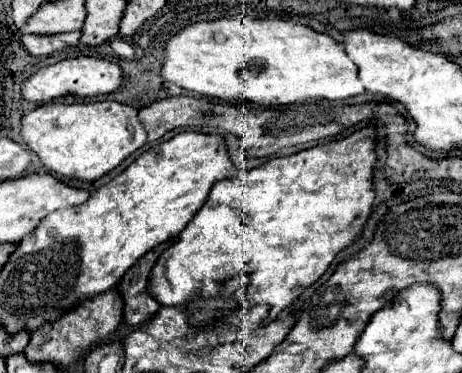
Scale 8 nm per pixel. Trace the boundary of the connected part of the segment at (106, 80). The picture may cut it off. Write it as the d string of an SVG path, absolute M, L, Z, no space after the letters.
M78 56L78 58L66 58L52 66L44 66L38 72L34 72L28 80L22 84L22 96L28 102L34 104L48 104L60 96L76 94L76 96L100 96L110 94L122 86L122 70L118 64L104 60L104 58L92 58L92 56Z

